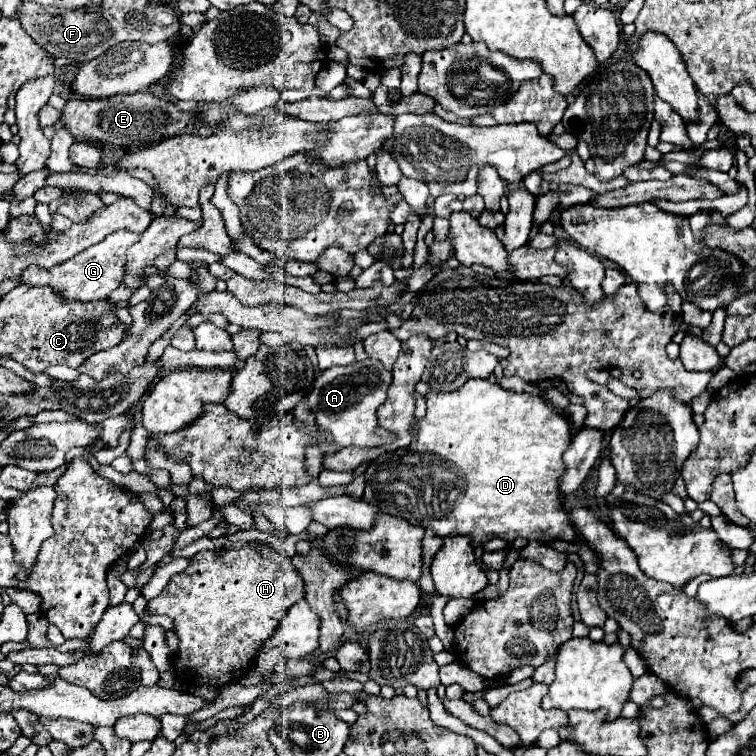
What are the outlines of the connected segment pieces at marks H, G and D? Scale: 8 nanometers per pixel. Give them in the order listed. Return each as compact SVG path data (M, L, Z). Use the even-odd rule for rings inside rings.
M247 543L243 549L221 549L221 551L199 551L191 557L185 571L177 573L169 585L147 603L151 613L169 615L175 623L179 637L179 653L173 653L173 669L181 683L187 687L219 687L233 681L241 665L251 665L251 659L261 651L261 643L271 637L277 623L281 623L285 611L303 599L303 579L291 567L291 559L285 553L275 551L265 543Z
M117 231L111 233L109 237L105 237L101 243L87 247L85 251L77 253L75 257L71 257L69 261L55 265L51 269L41 269L41 267L27 267L21 277L19 283L25 283L29 287L53 287L53 291L57 295L61 295L61 299L65 301L101 301L107 299L109 293L113 289L117 289L123 281L123 273L125 273L125 251L139 239L139 235L131 233L131 231Z
M469 379L463 387L459 387L457 391L451 393L439 393L439 391L429 391L425 395L427 399L427 415L419 421L415 421L415 443L405 447L405 449L397 449L395 453L389 455L381 455L377 461L371 461L369 467L365 469L363 477L365 477L365 493L363 497L367 499L367 503L379 505L379 509L383 513L391 513L391 515L399 515L403 519L407 519L413 525L419 525L423 529L431 529L435 535L439 537L447 537L451 533L459 533L459 535L467 535L473 539L475 545L485 545L489 539L499 537L507 543L523 537L523 539L537 539L537 541L555 541L555 539L563 539L563 541L573 541L575 539L575 531L571 527L571 521L567 517L567 513L561 509L561 499L559 499L559 477L563 473L563 451L567 449L567 445L571 443L571 431L569 425L565 421L565 417L551 409L543 397L535 397L529 393L513 393L513 391L505 391L501 385L491 383L487 379Z

